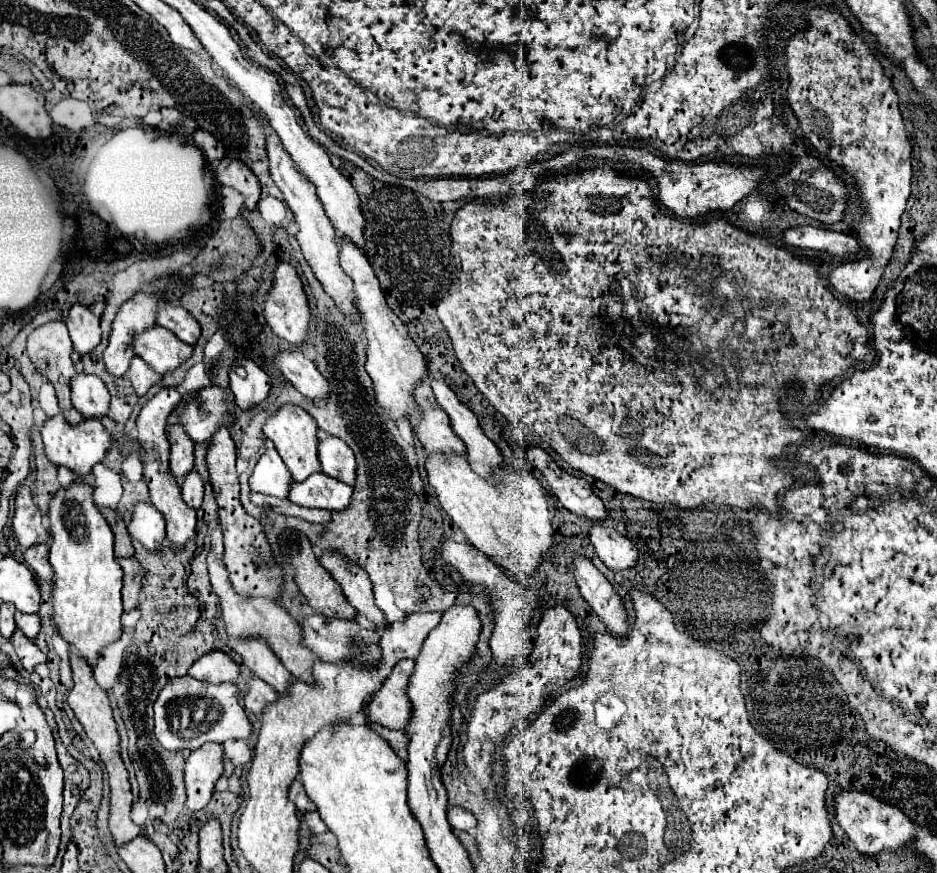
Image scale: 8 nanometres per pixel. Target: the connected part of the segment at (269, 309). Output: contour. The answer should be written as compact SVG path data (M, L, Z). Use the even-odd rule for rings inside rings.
M279 262L275 272L273 272L273 280L271 286L263 292L263 318L265 322L271 326L271 330L285 338L291 344L301 344L307 338L307 326L309 326L309 306L307 306L307 296L303 292L303 284L299 274L295 272L295 268L287 262Z

